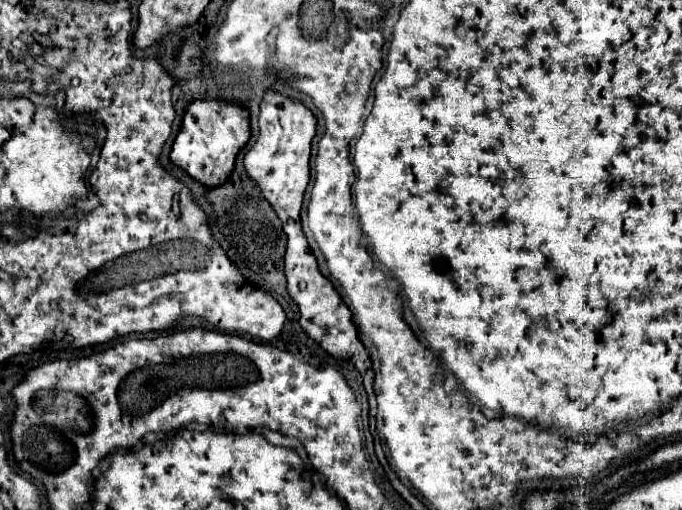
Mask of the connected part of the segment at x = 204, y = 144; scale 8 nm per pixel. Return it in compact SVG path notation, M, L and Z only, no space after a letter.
M193 101L185 109L183 125L175 137L169 159L203 187L213 189L227 181L233 171L235 157L245 147L249 137L249 113L243 107L221 101Z

